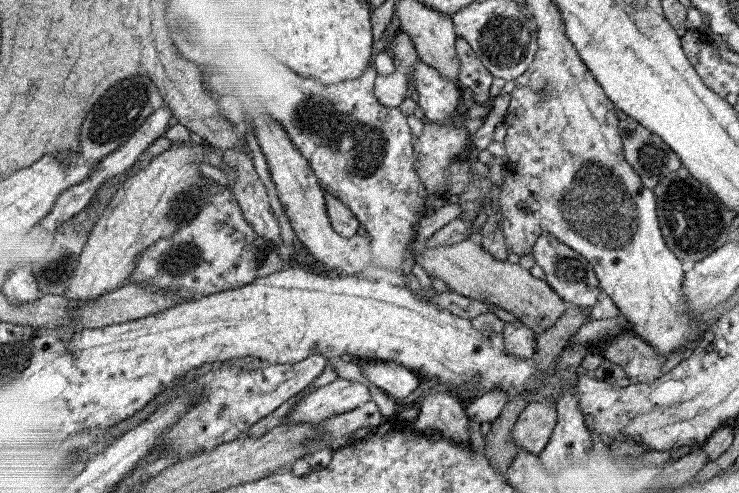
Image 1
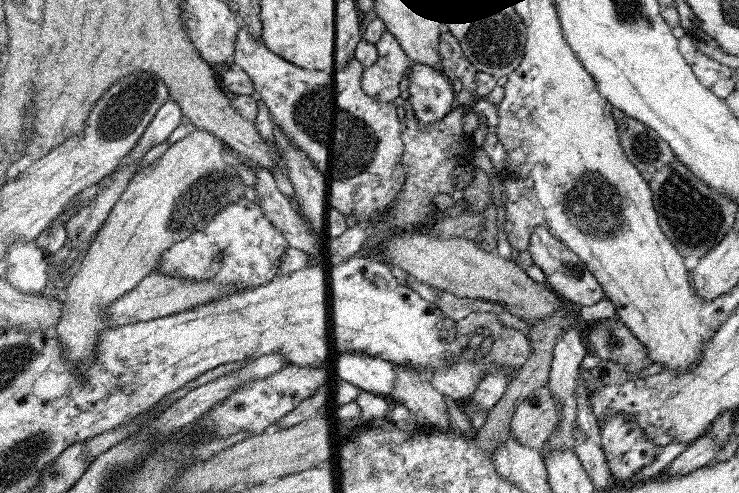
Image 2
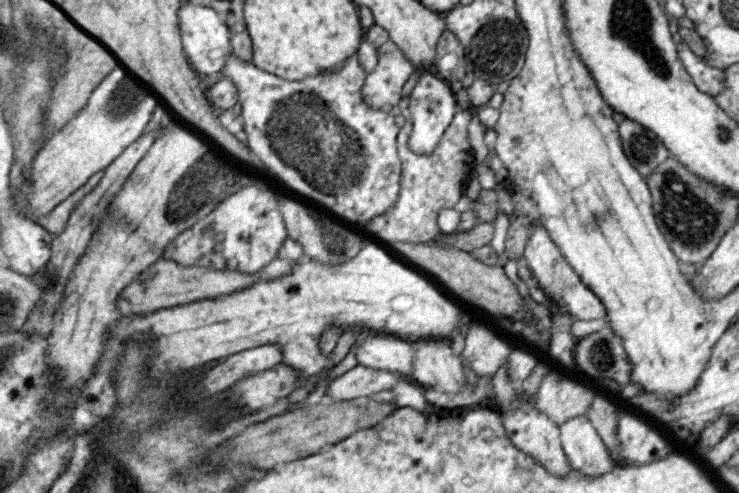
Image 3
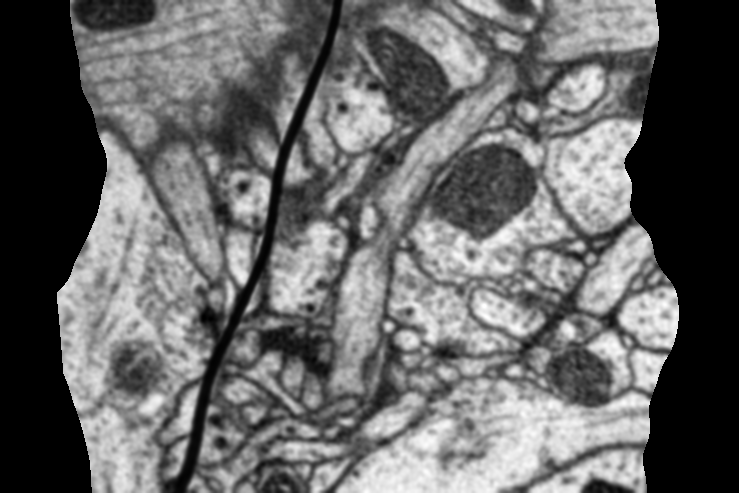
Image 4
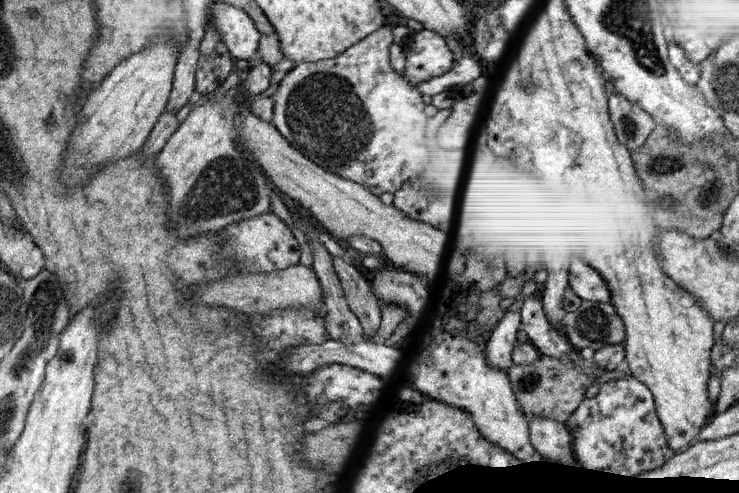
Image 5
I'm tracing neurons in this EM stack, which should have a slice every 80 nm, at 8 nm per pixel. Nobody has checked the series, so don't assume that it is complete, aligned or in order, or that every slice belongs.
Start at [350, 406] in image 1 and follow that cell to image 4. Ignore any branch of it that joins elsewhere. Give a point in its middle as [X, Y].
[237, 242]

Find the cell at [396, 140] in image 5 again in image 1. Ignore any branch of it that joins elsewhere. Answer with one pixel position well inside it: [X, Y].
[364, 153]

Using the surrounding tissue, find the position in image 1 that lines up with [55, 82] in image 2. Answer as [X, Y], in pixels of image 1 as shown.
[49, 82]

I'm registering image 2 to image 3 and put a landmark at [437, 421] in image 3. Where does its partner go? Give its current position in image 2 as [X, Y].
[412, 434]

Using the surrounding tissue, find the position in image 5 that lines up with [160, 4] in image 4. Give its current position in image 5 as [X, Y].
[125, 460]

